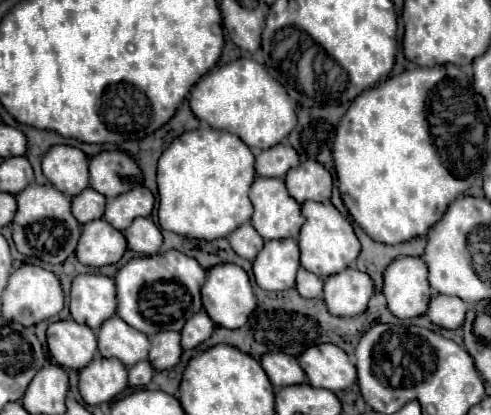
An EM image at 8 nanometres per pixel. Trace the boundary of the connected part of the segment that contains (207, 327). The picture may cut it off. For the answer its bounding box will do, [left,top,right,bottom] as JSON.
[180,310,214,350]

